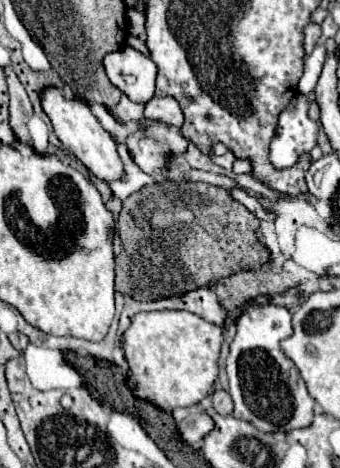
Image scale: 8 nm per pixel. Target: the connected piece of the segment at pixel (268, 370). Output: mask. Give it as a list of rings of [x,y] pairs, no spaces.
[[[252,298],[242,302],[240,316],[236,318],[236,336],[230,344],[230,356],[226,358],[226,374],[230,380],[230,394],[234,400],[234,416],[252,422],[262,432],[288,432],[312,424],[314,400],[306,392],[304,380],[300,378],[294,362],[280,348],[280,340],[290,334],[292,334],[292,314],[288,308],[276,304],[260,306]]]

